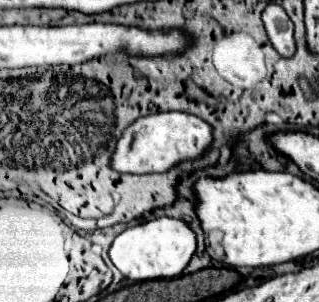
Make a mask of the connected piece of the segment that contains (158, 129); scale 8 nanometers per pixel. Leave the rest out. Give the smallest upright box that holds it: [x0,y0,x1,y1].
[111,112,213,174]

